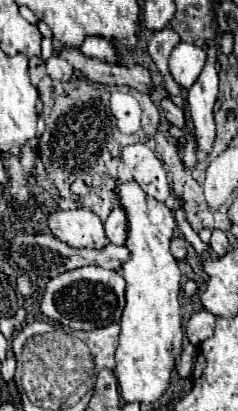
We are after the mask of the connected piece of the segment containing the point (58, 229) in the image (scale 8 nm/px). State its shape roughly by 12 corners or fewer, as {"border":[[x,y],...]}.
{"border":[[87,208],[53,210],[47,226],[71,248],[107,244]]}

